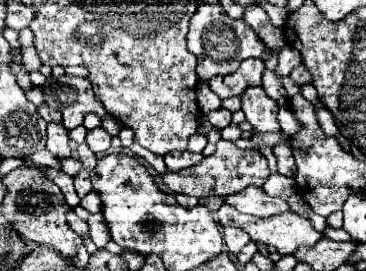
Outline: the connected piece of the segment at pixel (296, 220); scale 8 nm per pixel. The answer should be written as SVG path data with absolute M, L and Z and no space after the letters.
M224 204L220 208L218 214L218 220L222 226L236 226L236 228L242 228L246 234L250 234L250 238L254 242L262 242L262 244L270 244L274 246L280 254L294 254L294 248L298 246L314 246L314 242L318 242L320 238L324 238L322 232L318 232L312 222L308 218L302 218L294 212L282 212L274 218L254 218L254 216L248 216L248 214L242 214L238 210L234 210L232 206Z

